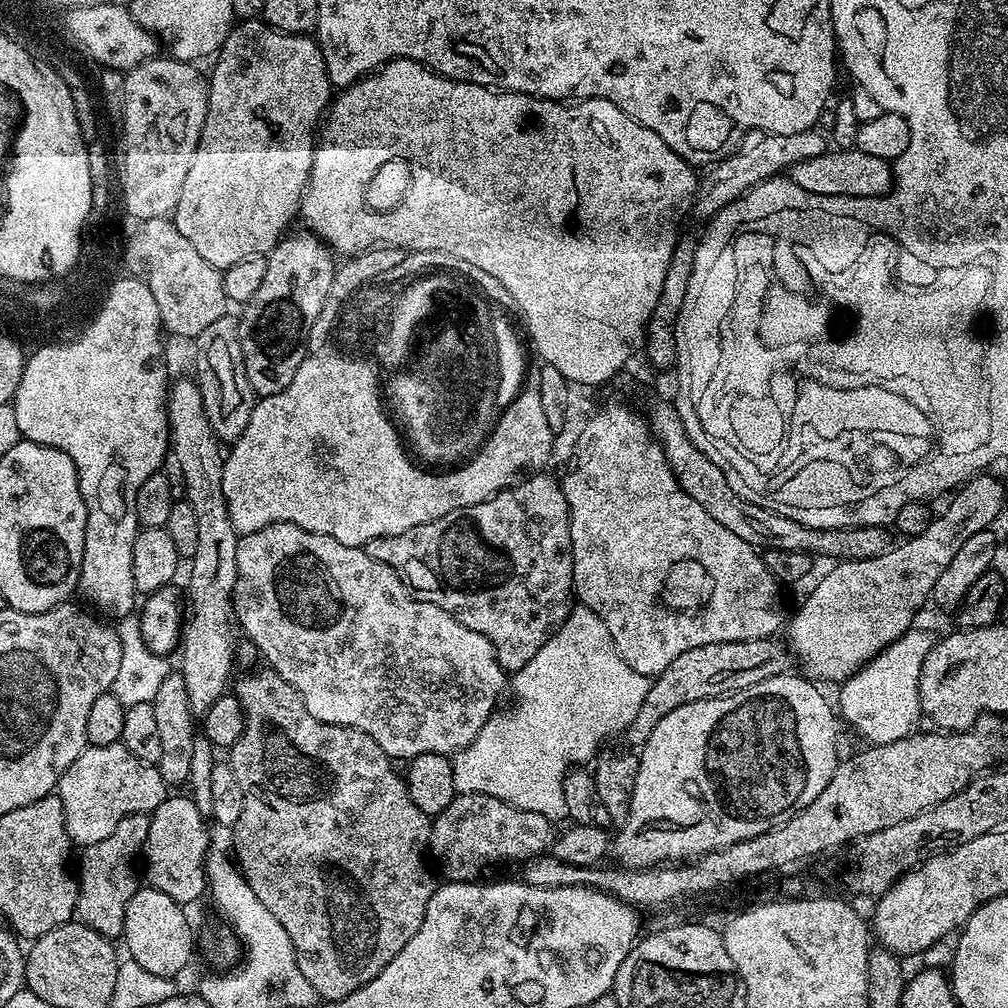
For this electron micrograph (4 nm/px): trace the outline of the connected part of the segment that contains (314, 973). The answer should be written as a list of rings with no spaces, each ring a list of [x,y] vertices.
[[[263,670],[264,672],[252,672],[244,676],[240,681],[235,681],[234,695],[244,708],[244,729],[236,742],[232,744],[227,753],[227,763],[231,764],[234,774],[238,778],[238,786],[242,786],[242,814],[238,814],[238,822],[232,830],[232,852],[234,859],[244,875],[244,881],[254,890],[258,902],[282,922],[282,930],[290,934],[290,942],[296,951],[298,970],[302,970],[302,978],[314,986],[317,997],[321,1001],[341,1000],[346,994],[354,994],[366,982],[370,982],[376,975],[418,934],[418,926],[422,926],[422,918],[426,914],[426,906],[430,902],[433,892],[436,891],[437,881],[432,881],[430,865],[430,853],[428,843],[432,833],[432,820],[410,802],[408,785],[395,772],[392,757],[387,756],[370,738],[370,734],[362,734],[357,728],[347,728],[337,724],[318,722],[306,706],[302,706],[302,698],[277,672]]]

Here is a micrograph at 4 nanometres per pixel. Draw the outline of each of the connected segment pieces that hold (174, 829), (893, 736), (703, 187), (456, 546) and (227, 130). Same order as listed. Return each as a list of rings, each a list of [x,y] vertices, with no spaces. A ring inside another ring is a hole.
[[[169,794],[148,816],[150,834],[146,834],[142,853],[142,876],[147,887],[162,890],[182,906],[189,906],[206,892],[204,860],[210,843],[209,825],[204,825],[205,813],[198,810],[191,795]],[[144,860],[144,868],[143,868]]]
[[[909,630],[902,638],[898,638],[890,646],[886,646],[886,650],[882,650],[878,655],[874,657],[872,661],[864,665],[864,667],[858,669],[858,671],[849,680],[843,681],[839,685],[840,688],[840,708],[838,704],[838,712],[844,720],[857,732],[860,736],[865,736],[869,745],[885,744],[886,742],[898,742],[898,738],[906,738],[911,736],[913,732],[917,731],[919,720],[922,720],[922,713],[920,710],[920,695],[918,694],[918,678],[922,674],[922,662],[926,662],[926,654],[930,654],[934,643],[934,636],[931,636],[928,632],[916,632],[917,630]]]
[[[748,130],[743,133],[744,141],[740,144],[740,152],[728,156],[720,165],[717,163],[711,169],[708,177],[701,179],[694,201],[695,215],[711,218],[718,210],[722,210],[730,202],[734,202],[743,194],[749,192],[756,184],[787,173],[798,162],[806,162],[809,158],[818,158],[829,151],[830,140],[820,130],[799,132],[798,134],[774,134],[763,130]],[[716,168],[716,169],[715,169]]]
[[[544,474],[529,475],[510,488],[503,488],[489,500],[459,508],[402,534],[374,538],[363,546],[370,558],[393,568],[420,599],[446,610],[446,614],[462,622],[462,626],[478,630],[478,634],[486,637],[508,674],[522,670],[522,666],[546,646],[574,606],[574,562],[566,494],[557,477],[555,480],[552,476],[540,475]]]
[[[263,19],[239,21],[224,40],[224,44],[215,53],[216,65],[212,68],[212,76],[207,77],[208,105],[206,106],[206,122],[202,126],[202,134],[198,146],[194,150],[194,162],[190,162],[190,171],[186,173],[186,183],[182,185],[182,194],[178,197],[178,206],[174,213],[174,223],[178,234],[190,241],[190,246],[210,262],[210,266],[221,270],[234,266],[234,262],[242,262],[242,258],[251,256],[267,256],[282,237],[293,227],[292,219],[297,219],[300,210],[300,200],[304,196],[304,189],[308,186],[310,170],[314,162],[316,145],[318,143],[318,129],[322,124],[322,117],[334,96],[334,89],[328,81],[326,62],[322,58],[319,43],[311,35],[295,36],[289,32],[280,32],[265,24]]]

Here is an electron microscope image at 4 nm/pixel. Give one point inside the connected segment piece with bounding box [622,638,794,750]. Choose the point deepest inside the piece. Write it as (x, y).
(723, 667)

